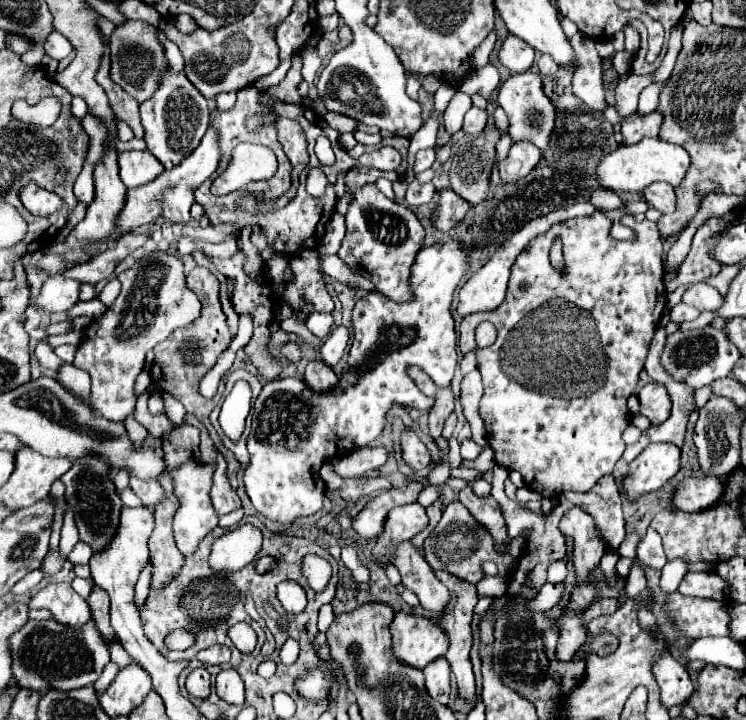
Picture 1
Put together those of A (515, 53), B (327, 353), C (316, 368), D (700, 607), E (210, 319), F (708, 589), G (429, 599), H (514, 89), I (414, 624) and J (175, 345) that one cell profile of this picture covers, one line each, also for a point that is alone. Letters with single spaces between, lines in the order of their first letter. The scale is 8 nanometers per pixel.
A
B
C
D
E J
F
G
H
I

